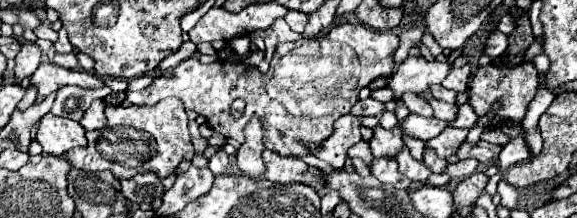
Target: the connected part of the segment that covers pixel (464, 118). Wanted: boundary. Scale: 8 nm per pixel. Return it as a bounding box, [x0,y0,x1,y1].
[451,104,477,128]

